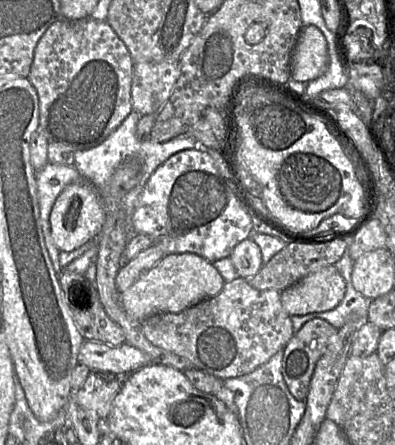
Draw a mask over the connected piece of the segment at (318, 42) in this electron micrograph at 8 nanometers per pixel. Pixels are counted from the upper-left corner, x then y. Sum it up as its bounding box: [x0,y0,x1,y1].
[291,25,329,82]

